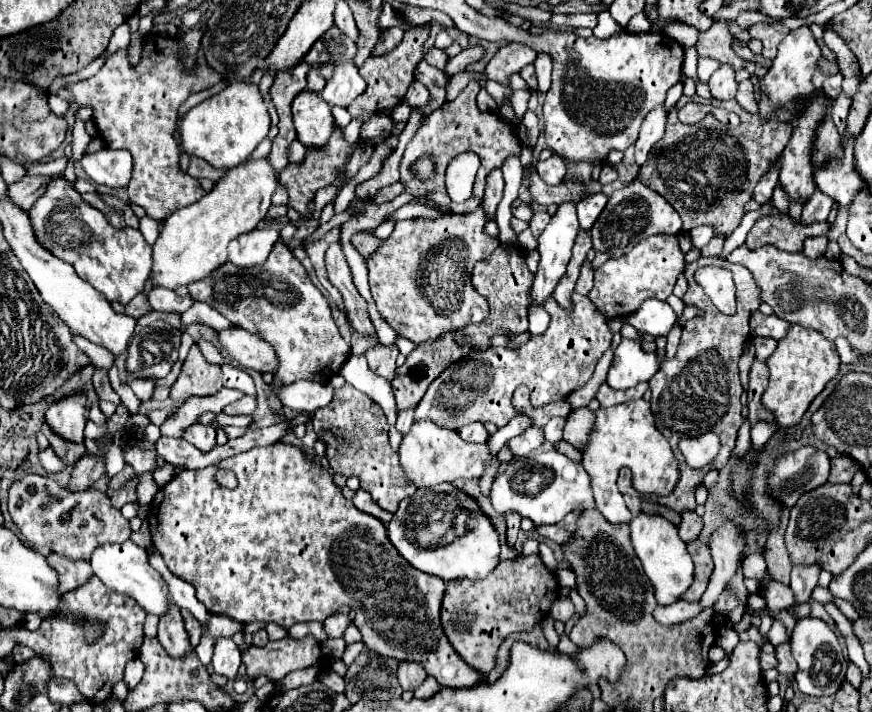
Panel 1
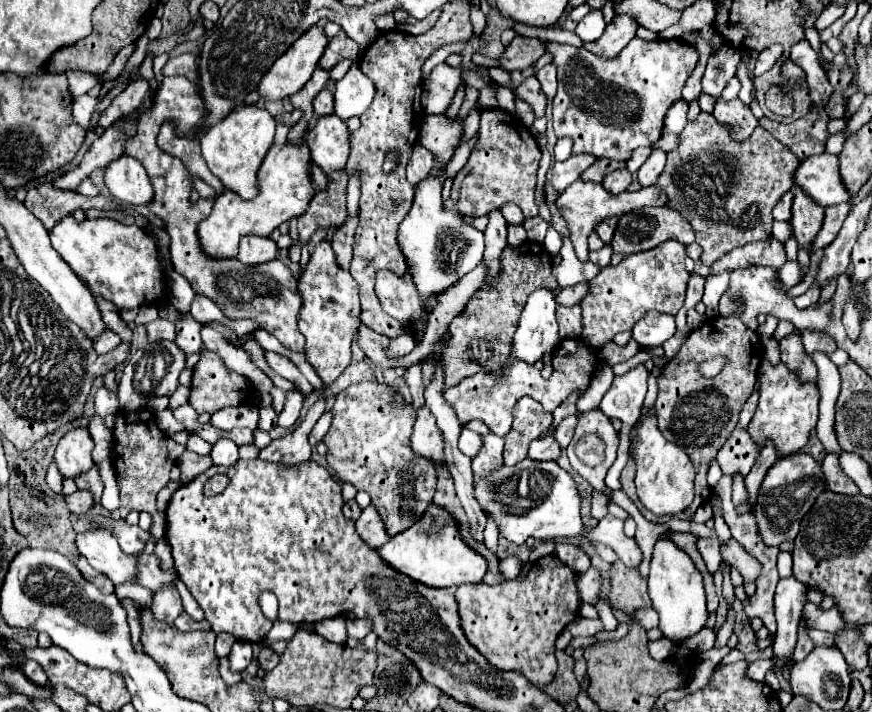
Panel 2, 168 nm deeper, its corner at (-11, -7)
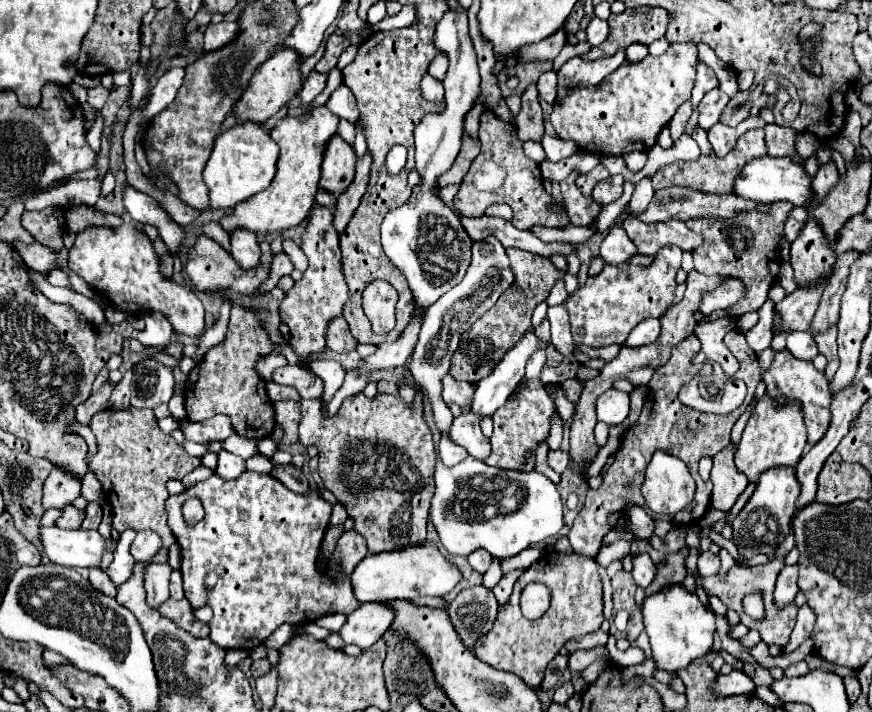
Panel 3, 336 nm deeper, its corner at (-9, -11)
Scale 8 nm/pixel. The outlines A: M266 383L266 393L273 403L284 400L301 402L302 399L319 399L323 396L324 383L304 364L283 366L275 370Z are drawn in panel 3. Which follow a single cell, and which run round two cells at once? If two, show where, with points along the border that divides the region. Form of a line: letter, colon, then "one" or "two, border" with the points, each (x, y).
A: two, border (271, 379), (277, 383), (292, 386), (302, 398)

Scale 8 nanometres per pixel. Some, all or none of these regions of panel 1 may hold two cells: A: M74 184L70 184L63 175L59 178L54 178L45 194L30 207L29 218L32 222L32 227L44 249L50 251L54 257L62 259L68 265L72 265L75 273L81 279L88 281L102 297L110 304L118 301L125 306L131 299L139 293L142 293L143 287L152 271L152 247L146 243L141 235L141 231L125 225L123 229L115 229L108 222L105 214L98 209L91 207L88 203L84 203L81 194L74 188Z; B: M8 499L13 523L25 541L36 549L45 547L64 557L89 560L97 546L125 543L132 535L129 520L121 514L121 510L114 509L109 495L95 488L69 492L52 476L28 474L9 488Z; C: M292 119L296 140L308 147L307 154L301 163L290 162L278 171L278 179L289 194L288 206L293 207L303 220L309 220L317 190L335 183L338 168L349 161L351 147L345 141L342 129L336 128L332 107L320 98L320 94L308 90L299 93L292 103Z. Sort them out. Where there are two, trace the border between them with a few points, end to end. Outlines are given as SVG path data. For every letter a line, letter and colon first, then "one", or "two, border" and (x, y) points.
A: one
B: one
C: two, border (336, 128), (323, 147), (307, 148)

